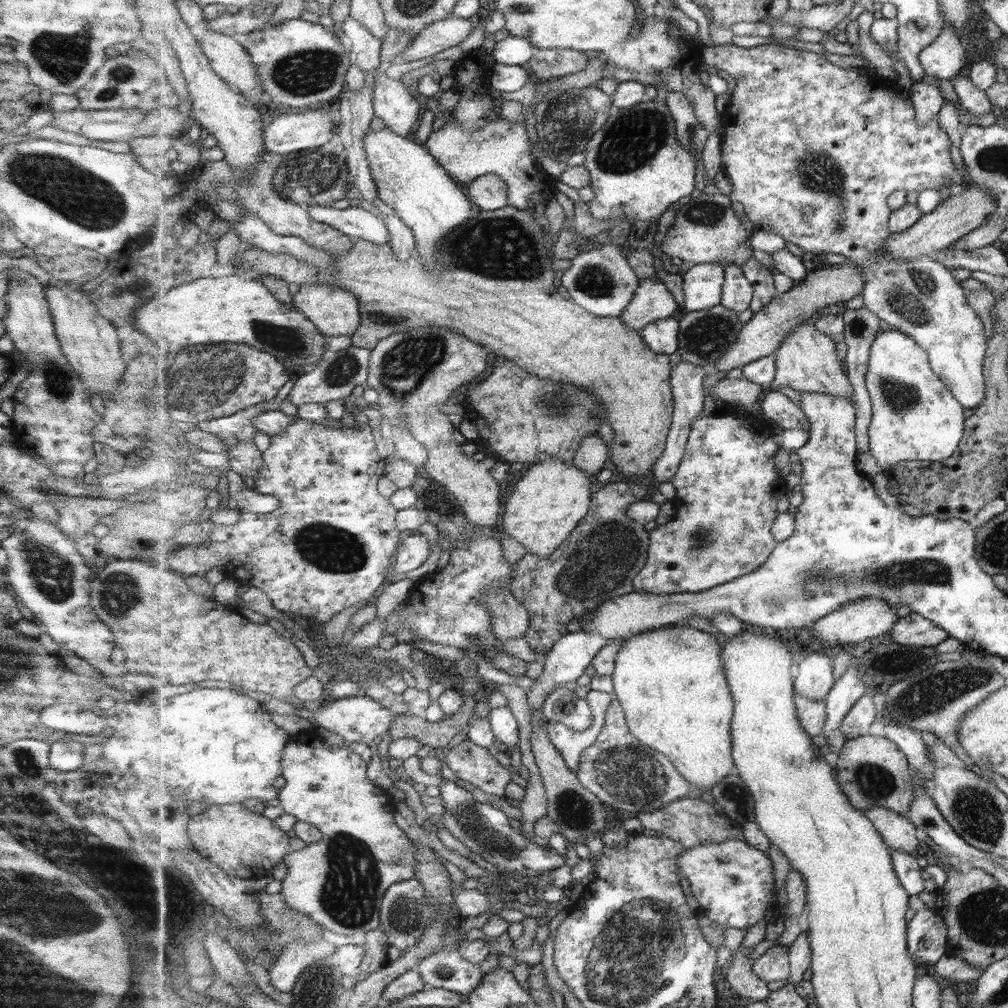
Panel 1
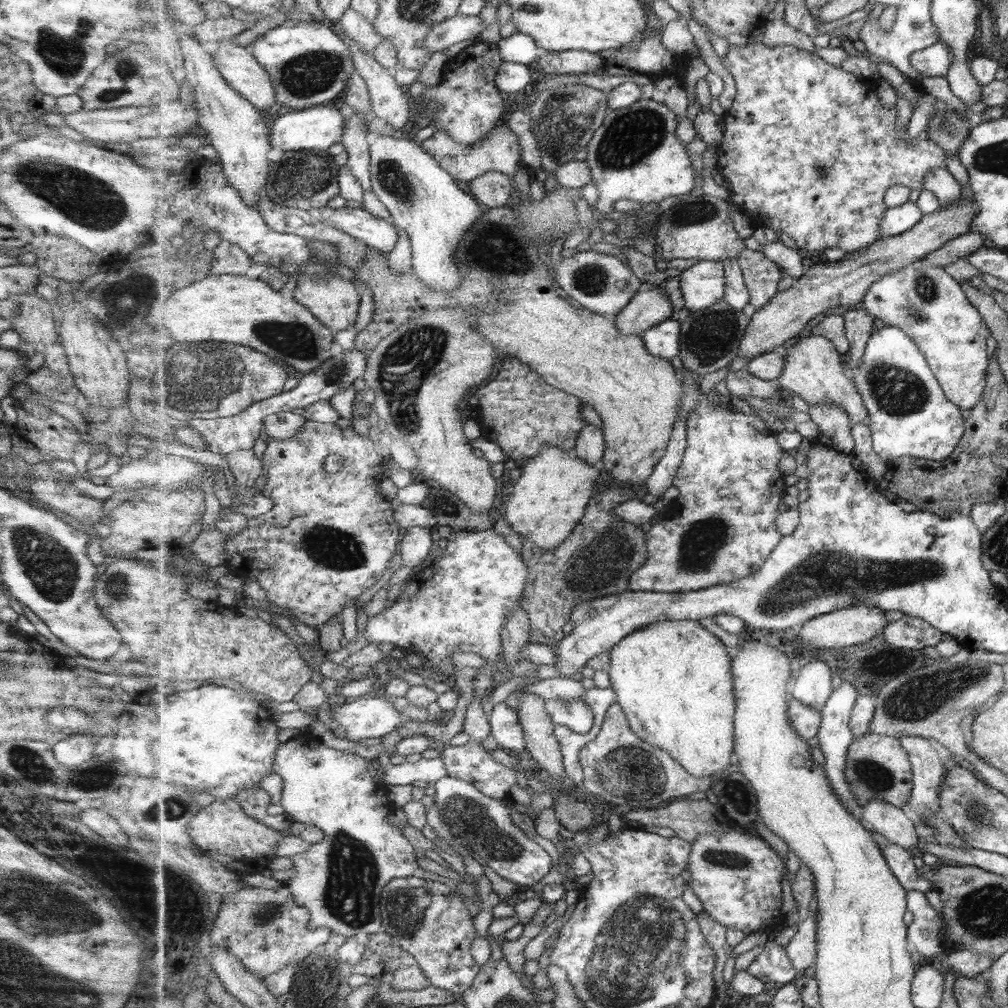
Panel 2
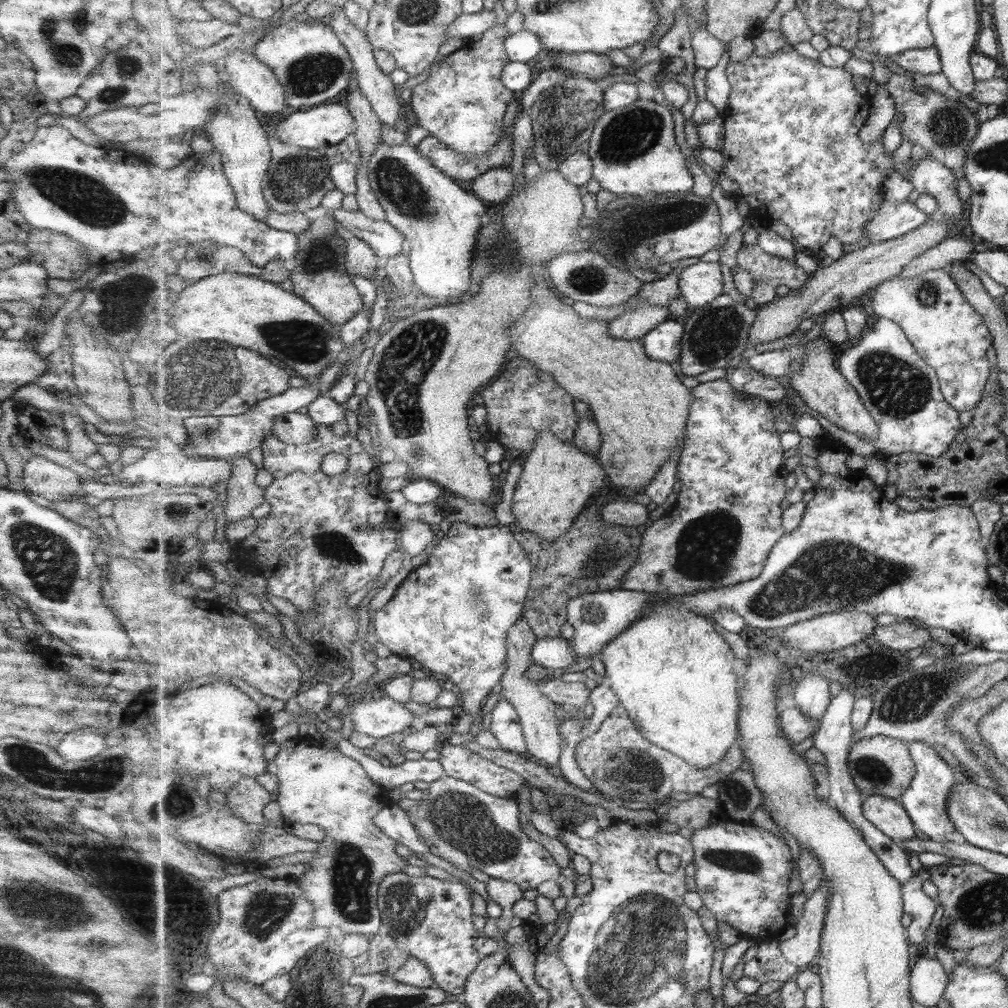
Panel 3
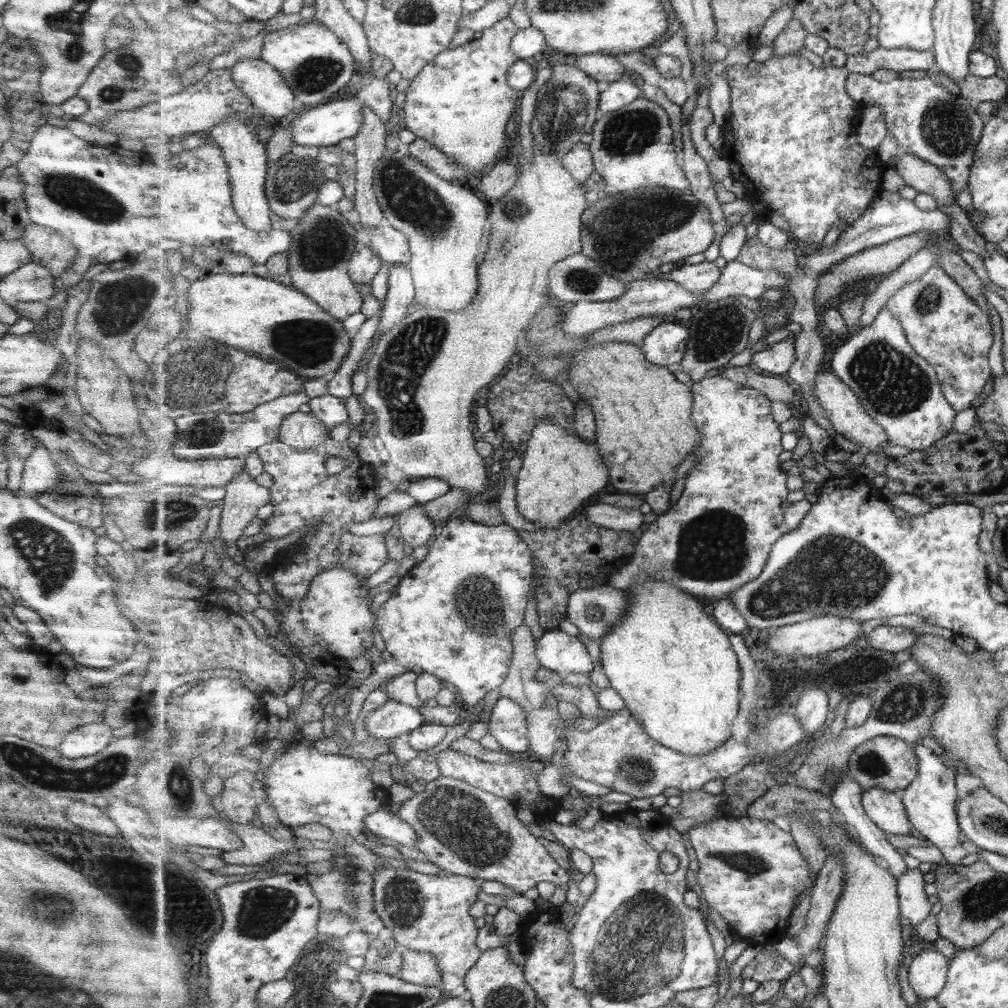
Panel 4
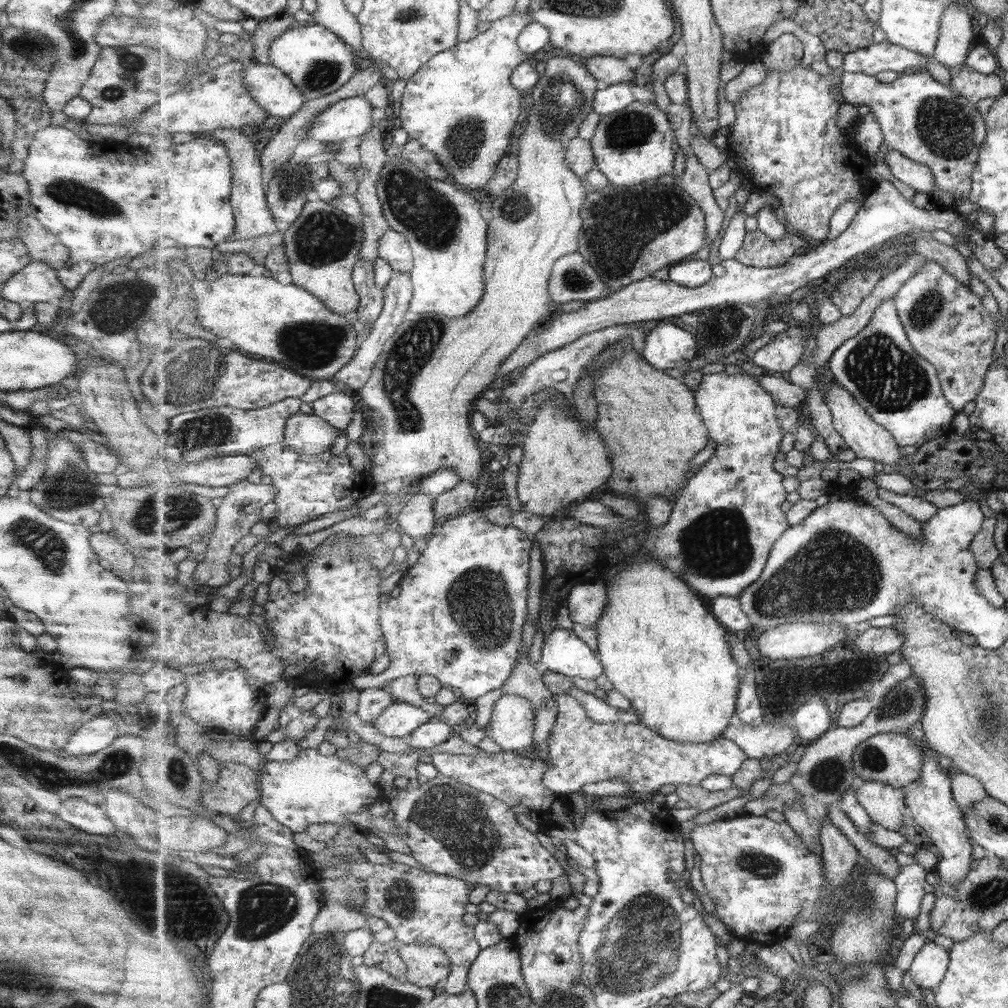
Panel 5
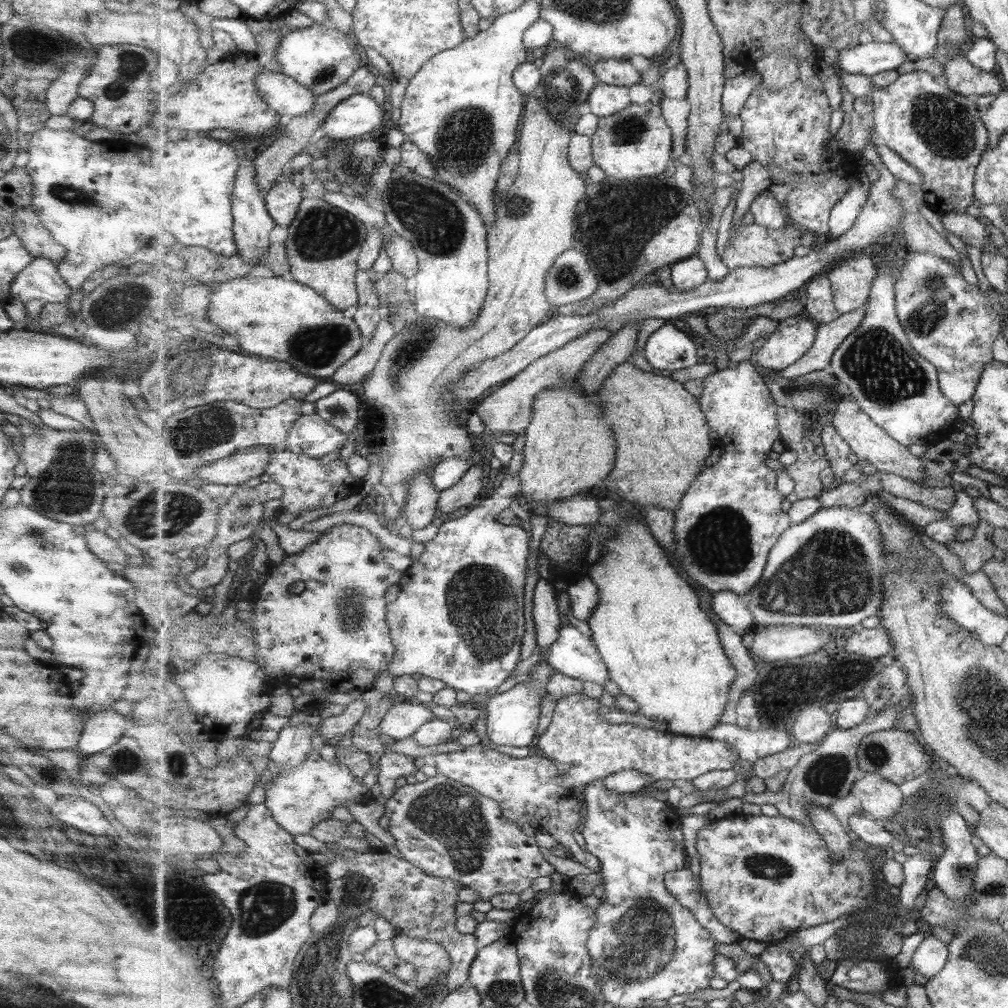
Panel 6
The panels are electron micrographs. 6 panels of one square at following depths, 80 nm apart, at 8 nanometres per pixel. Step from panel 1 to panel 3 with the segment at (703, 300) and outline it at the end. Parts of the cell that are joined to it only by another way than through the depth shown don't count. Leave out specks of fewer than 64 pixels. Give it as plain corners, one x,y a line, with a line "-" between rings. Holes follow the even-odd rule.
698,261
680,272
679,286
689,308
702,307
723,294
721,262

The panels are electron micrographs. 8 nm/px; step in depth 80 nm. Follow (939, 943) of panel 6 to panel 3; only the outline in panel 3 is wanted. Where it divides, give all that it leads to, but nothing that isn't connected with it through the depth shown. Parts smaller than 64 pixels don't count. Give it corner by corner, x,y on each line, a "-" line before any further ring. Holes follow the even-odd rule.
926,954
921,955
917,964
910,972
910,989
913,1000
919,1001
926,1007
939,1004
949,984
947,972
941,964
941,960
931,958

